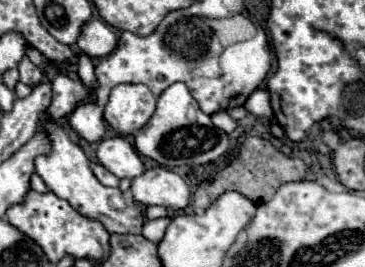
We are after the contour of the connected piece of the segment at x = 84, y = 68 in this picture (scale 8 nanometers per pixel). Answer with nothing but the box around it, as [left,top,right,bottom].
[78,54,97,86]

